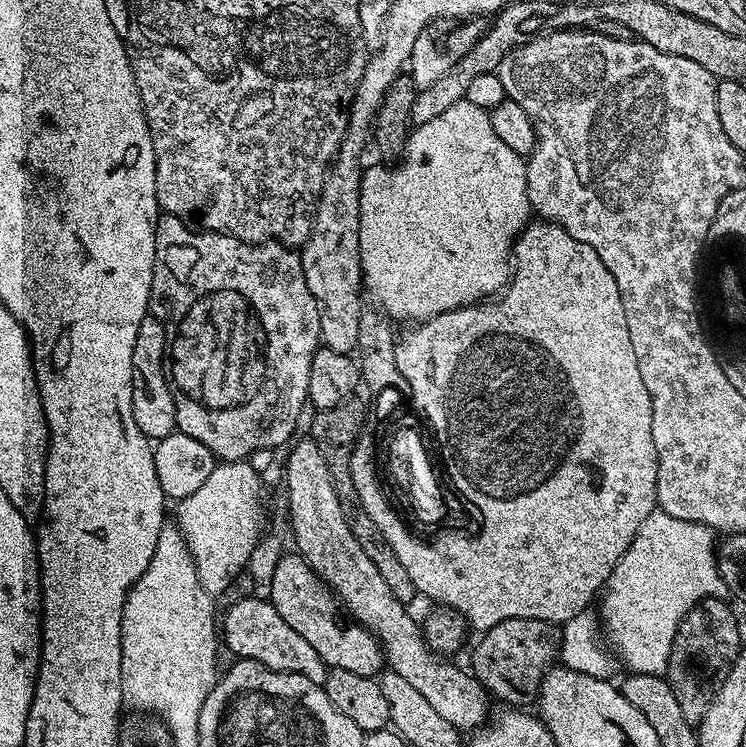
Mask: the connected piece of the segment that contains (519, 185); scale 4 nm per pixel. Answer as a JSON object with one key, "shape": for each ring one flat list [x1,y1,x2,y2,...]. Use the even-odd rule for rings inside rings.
{"shape":[[467,98,454,102,438,118,411,129,408,146,395,166,376,162,373,168,363,169,360,178,363,287,367,295,369,292,389,312,387,315,393,321,429,320,455,308,481,303,495,297,507,285,516,238,532,215,525,157,514,154,494,134,492,117,485,109,474,106],[472,192,480,192,480,236,476,233,476,196]]}

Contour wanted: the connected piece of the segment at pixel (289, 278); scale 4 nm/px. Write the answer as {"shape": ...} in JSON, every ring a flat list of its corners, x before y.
{"shape":[[167,214,161,215,156,221,156,261,152,275,152,300,155,307,156,304,160,307,159,315,170,337,166,352,170,357,170,380,176,391,176,427,188,436,198,438,202,446,206,446,221,461,247,461,252,456,251,452,260,452,263,448,276,448,284,443,287,445,297,435,296,423,300,420,300,411,303,410,304,404,306,408,309,403,308,383,312,359,322,344,320,335,322,313,314,294,310,294,310,286,306,286,299,251,279,242,249,242,239,240,237,236,229,236,226,232,197,230,195,227,187,228,184,224,187,223,181,217]]}

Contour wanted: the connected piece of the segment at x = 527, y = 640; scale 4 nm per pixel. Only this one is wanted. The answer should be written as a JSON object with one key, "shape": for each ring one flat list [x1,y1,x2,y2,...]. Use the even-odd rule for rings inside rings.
{"shape":[[508,618,498,625,485,629,473,654,472,669,484,687,496,697,514,708,532,705,539,697,541,682,548,669,560,655,561,627,542,619]]}

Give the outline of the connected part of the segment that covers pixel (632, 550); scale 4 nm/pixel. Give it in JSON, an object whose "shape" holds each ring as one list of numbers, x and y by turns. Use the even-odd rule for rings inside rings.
{"shape":[[659,510,642,522,634,542,630,542,602,589,602,628,607,643,616,647,629,673,667,673,672,643,682,618,706,597,725,595,717,555,717,537,705,524,674,518]]}

